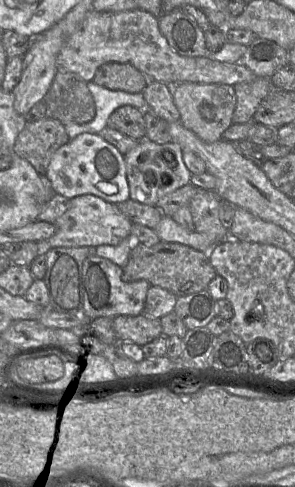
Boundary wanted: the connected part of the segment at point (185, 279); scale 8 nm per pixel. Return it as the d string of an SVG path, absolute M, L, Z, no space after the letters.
M134 241L128 263L123 269L125 282L146 280L151 285L162 287L176 296L190 295L207 289L216 275L208 252L202 252L180 243L162 241L154 245L144 245Z

